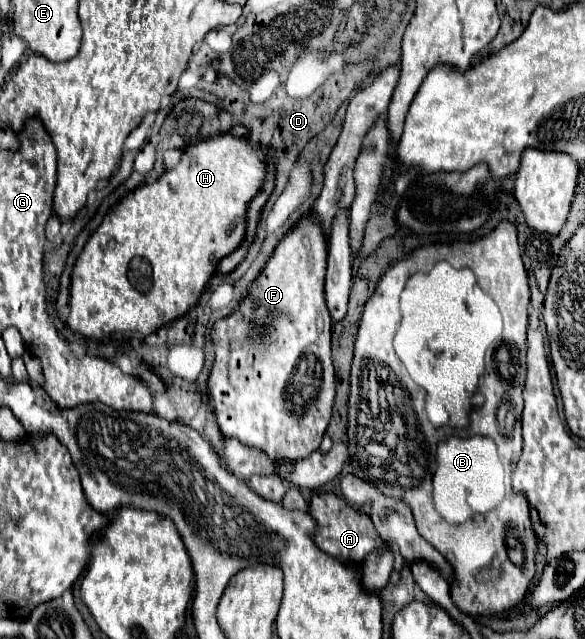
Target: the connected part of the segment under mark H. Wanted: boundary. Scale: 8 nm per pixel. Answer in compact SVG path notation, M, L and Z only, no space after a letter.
M227 131L227 133L215 135L215 137L207 139L207 141L195 143L193 147L187 147L183 151L179 163L173 169L165 171L155 183L141 185L141 187L137 187L135 191L125 196L117 204L117 207L105 215L103 223L97 227L97 231L85 243L77 263L73 267L73 275L71 275L71 299L69 299L71 313L69 313L69 319L67 319L69 327L75 333L81 333L81 335L85 335L89 339L125 341L125 343L129 343L135 337L137 339L145 339L147 335L155 333L159 327L163 327L163 325L175 321L177 317L185 315L199 301L203 289L207 287L207 281L215 275L219 261L223 257L231 255L239 247L239 243L243 241L245 229L247 229L247 205L261 191L265 175L267 175L267 151L261 149L261 147L253 147L245 135L233 135L231 131Z

